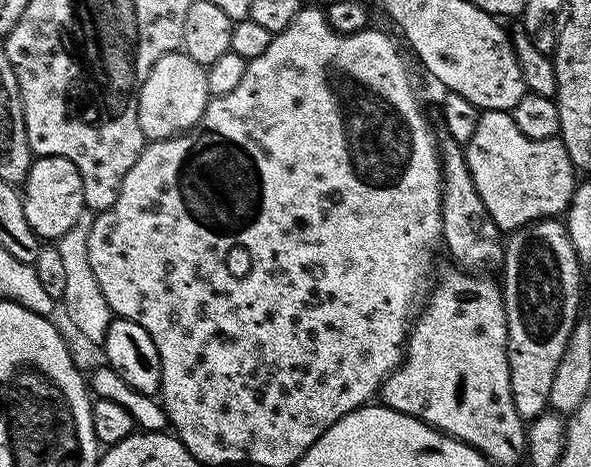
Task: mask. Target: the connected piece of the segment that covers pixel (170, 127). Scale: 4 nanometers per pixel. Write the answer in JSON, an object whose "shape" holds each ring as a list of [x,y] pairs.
{"shape":[[[183,50],[169,51],[150,69],[138,97],[138,125],[145,140],[175,139],[192,130],[209,101],[205,64],[194,61]]]}

